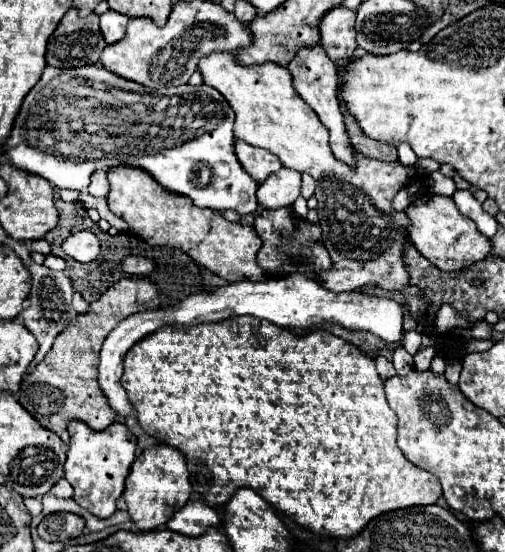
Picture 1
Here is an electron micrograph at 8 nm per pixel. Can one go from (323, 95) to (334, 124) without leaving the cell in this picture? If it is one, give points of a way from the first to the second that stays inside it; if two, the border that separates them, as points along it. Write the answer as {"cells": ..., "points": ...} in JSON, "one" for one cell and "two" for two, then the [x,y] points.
{"cells":"one","points":[[329,110]]}

